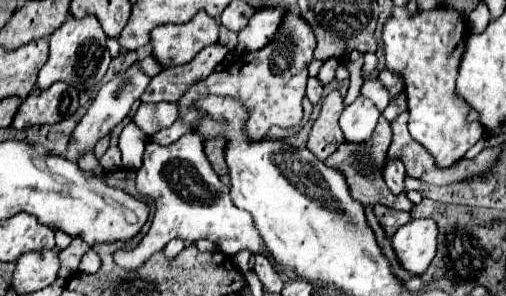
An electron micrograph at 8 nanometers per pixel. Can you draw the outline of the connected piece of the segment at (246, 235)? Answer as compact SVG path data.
M186 133L166 147L148 141L144 163L136 171L136 189L144 199L154 201L156 213L150 231L134 249L124 247L116 251L116 265L126 271L142 267L170 239L184 239L192 243L198 239L210 239L226 255L234 255L240 249L250 249L252 253L262 251L262 239L252 223L252 217L232 203L230 187L220 181L216 171L212 171L212 165L204 155L204 141L196 133Z

